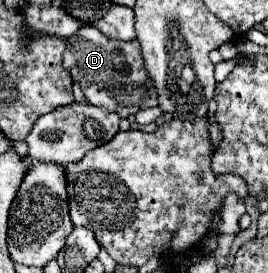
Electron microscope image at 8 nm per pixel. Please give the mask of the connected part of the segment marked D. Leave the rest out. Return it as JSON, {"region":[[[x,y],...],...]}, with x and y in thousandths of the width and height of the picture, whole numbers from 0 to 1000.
{"region":[[[310,95],[272,132],[250,139],[235,242],[265,264],[265,286],[295,300],[317,359],[340,381],[384,388],[444,418],[451,432],[586,388],[578,315],[549,271],[549,249],[534,242],[534,205],[511,147],[429,154],[392,139],[362,103]]]}

